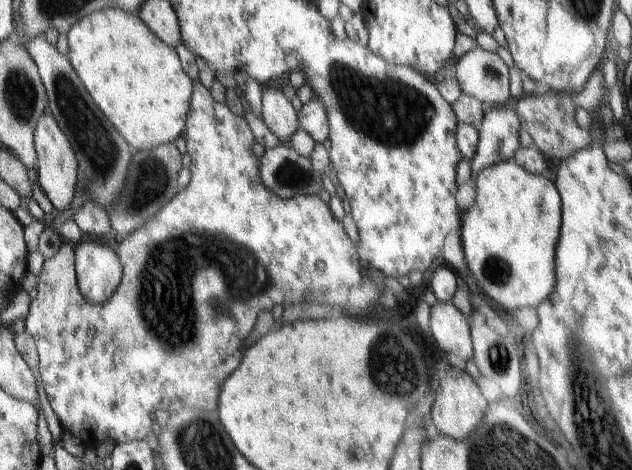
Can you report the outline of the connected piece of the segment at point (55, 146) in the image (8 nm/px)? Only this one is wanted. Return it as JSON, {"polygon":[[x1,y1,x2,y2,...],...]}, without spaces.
{"polygon":[[51,113,41,115,34,132,34,147,38,158,35,168,37,169,38,183,56,210,69,208,77,183,78,160,69,139,63,134]]}

